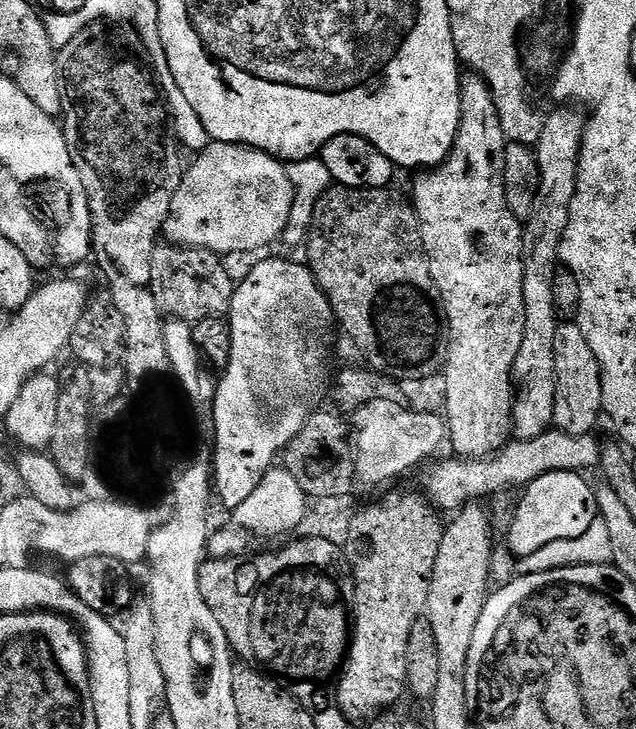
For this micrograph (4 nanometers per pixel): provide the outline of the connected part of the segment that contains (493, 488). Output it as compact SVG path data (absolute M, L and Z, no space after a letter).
M549 430L538 434L538 438L530 438L529 440L509 439L508 443L500 451L487 458L451 458L452 460L444 460L441 464L433 463L431 465L433 468L428 472L427 495L437 509L443 510L445 513L448 511L448 514L452 514L465 507L469 502L480 502L499 492L523 490L529 484L533 484L538 478L542 478L542 474L554 474L555 472L588 474L591 468L593 471L599 469L600 466L600 449L602 444L601 441L596 441L594 437L595 435L592 434L575 436L559 430Z

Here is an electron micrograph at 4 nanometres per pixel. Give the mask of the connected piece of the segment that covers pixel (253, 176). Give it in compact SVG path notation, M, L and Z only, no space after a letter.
M212 142L204 152L195 157L193 164L189 163L184 169L184 177L174 194L174 202L170 202L170 214L166 218L162 229L162 236L167 243L177 245L181 248L208 248L217 254L224 252L256 252L259 248L264 248L267 244L279 241L284 235L284 227L288 225L290 210L294 202L292 193L292 183L288 177L287 167L277 157L269 156L267 152L262 152L258 148L248 148L245 144L217 144Z

